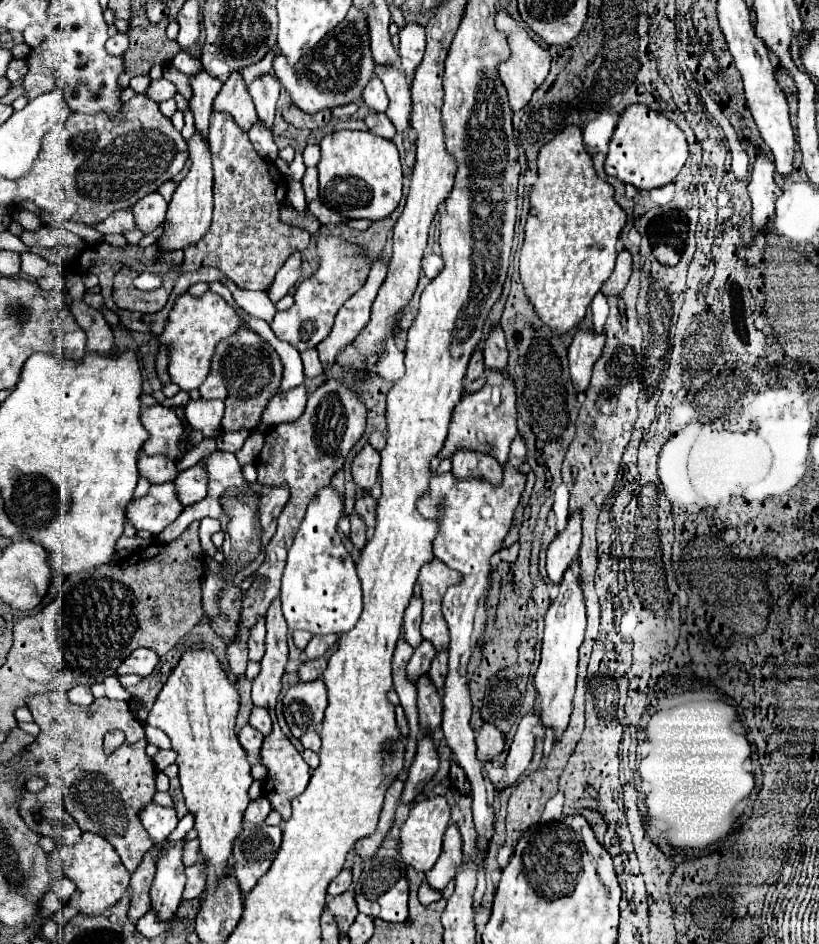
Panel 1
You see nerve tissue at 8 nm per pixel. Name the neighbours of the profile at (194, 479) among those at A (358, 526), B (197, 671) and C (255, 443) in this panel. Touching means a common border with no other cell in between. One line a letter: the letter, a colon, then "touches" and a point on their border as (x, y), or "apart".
A: apart
B: apart
C: apart

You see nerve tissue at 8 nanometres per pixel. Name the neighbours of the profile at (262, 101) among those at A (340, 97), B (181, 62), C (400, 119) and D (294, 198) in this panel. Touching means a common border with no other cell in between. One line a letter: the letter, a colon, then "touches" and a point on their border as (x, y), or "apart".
A: touches (276, 78)
B: apart
C: apart
D: apart

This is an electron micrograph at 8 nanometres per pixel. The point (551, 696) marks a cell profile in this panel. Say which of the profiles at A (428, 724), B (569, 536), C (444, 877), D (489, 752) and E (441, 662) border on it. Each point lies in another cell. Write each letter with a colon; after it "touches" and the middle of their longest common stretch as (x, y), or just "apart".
A: apart
B: touches (563, 576)
C: apart
D: apart
E: apart

